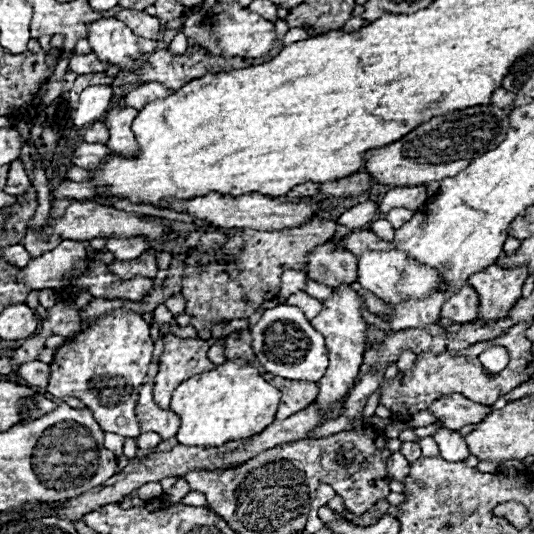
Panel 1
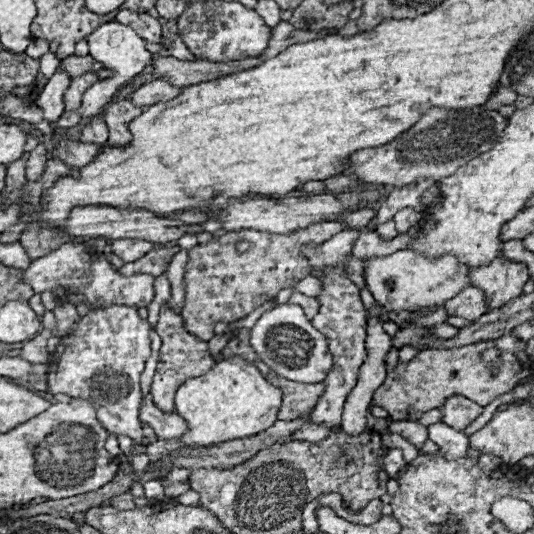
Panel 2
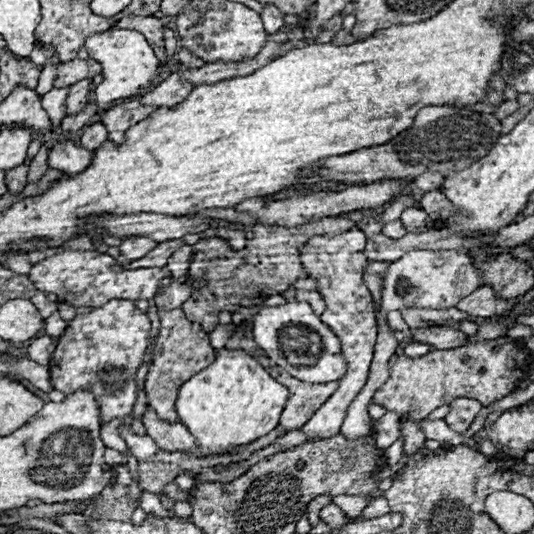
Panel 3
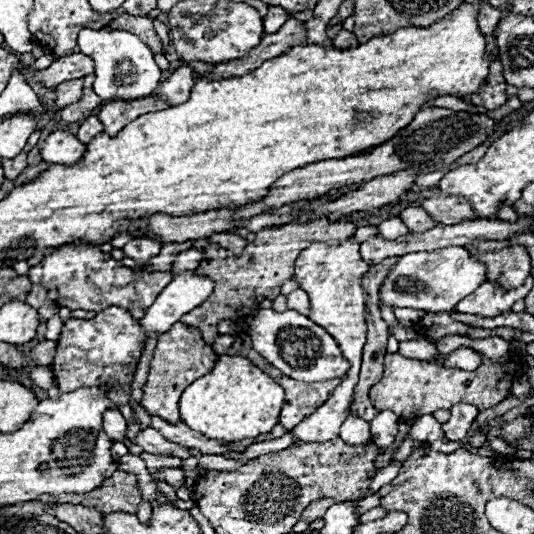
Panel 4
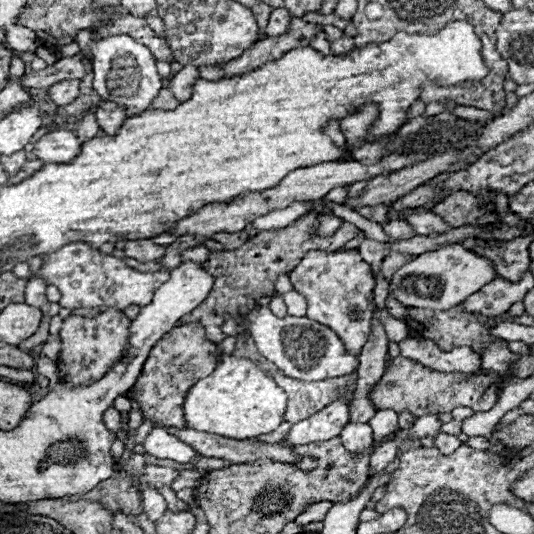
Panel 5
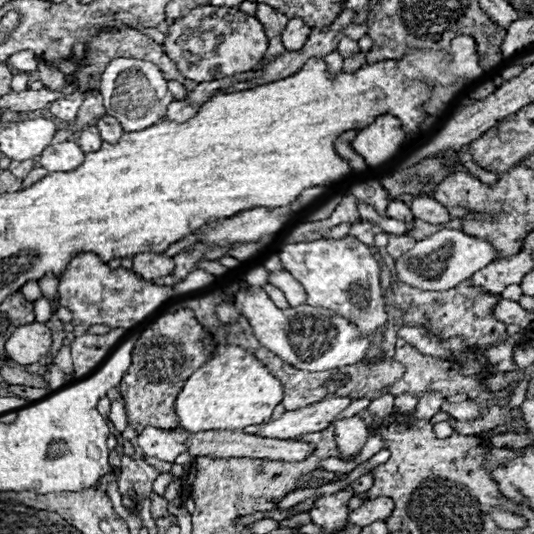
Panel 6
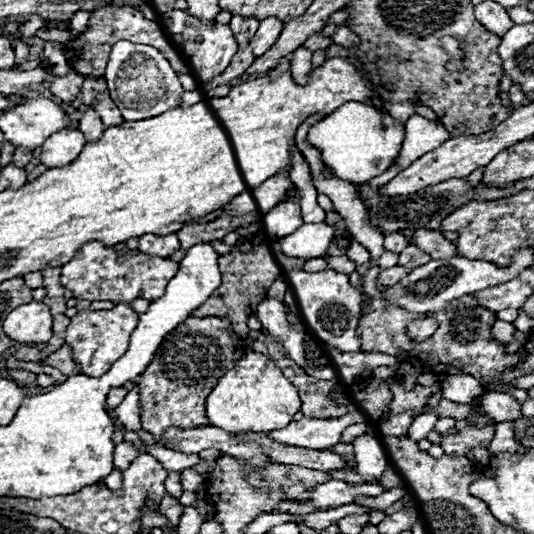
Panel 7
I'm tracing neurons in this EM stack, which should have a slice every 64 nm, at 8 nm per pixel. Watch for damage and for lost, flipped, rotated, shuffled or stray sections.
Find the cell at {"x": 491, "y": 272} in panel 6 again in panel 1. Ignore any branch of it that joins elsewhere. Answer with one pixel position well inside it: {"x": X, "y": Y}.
{"x": 463, "y": 307}

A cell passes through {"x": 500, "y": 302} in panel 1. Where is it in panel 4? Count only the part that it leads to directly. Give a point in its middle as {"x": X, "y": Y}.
{"x": 510, "y": 268}

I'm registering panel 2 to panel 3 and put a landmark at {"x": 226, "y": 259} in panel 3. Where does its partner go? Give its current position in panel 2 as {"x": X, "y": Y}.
{"x": 226, "y": 266}

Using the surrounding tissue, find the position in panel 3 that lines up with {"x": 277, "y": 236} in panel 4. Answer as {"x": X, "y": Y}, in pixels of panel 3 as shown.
{"x": 279, "y": 232}

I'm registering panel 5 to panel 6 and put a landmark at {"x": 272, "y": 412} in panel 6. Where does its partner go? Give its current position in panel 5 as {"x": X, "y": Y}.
{"x": 281, "y": 420}

